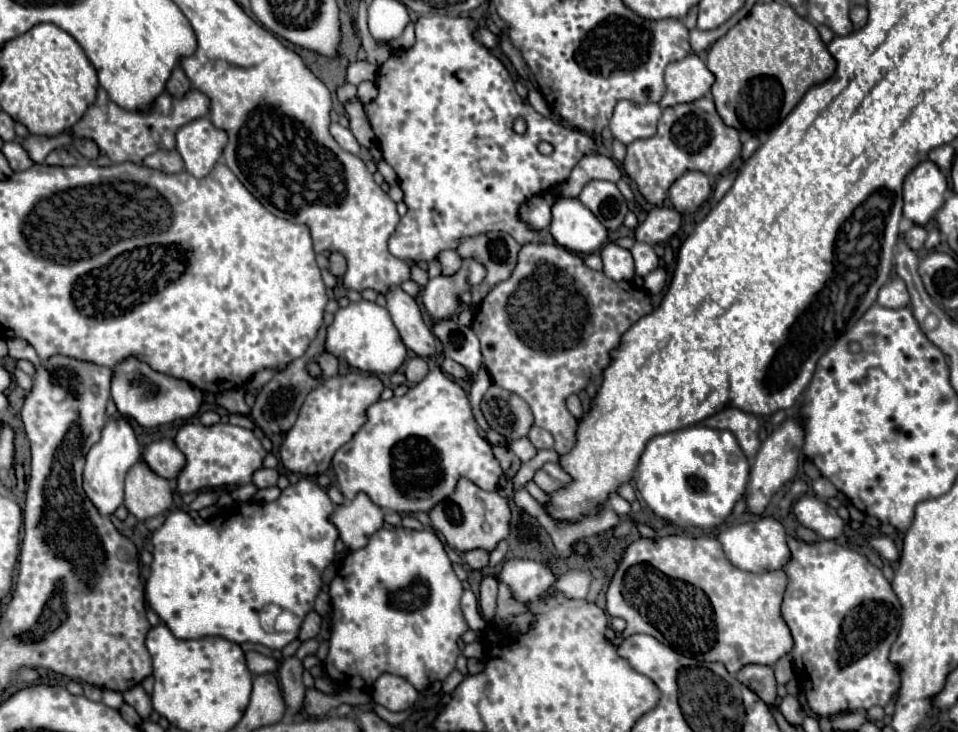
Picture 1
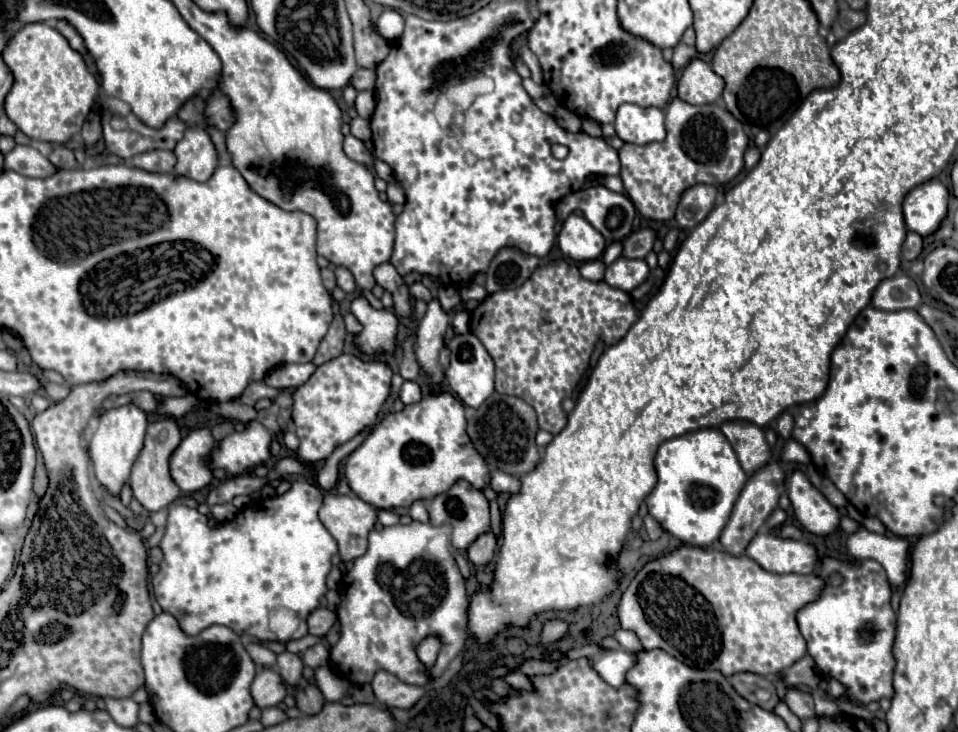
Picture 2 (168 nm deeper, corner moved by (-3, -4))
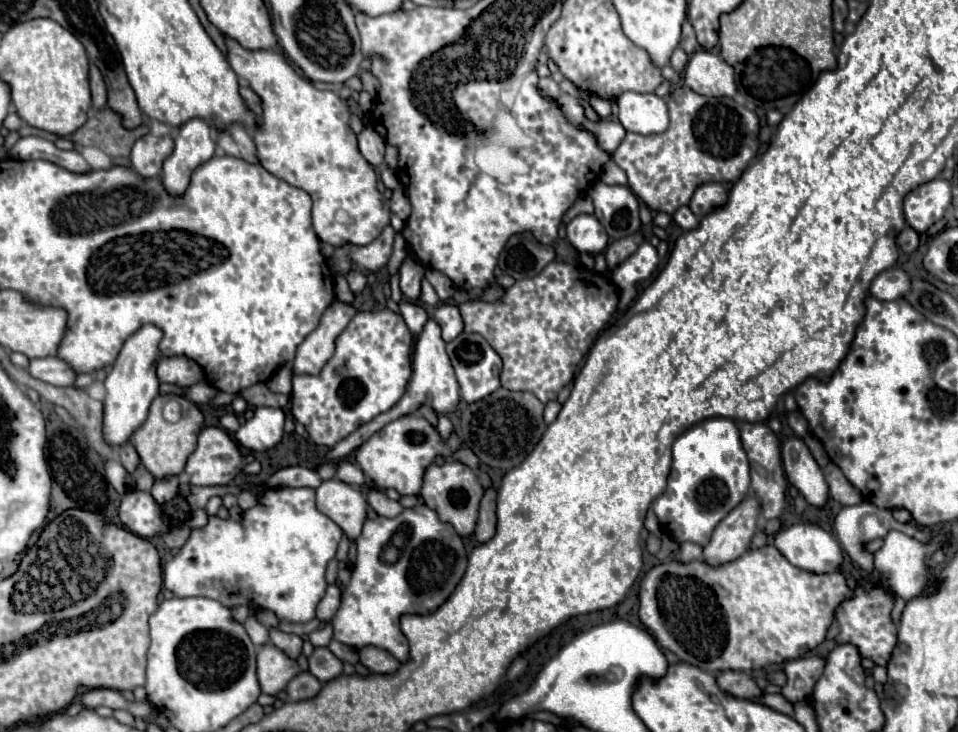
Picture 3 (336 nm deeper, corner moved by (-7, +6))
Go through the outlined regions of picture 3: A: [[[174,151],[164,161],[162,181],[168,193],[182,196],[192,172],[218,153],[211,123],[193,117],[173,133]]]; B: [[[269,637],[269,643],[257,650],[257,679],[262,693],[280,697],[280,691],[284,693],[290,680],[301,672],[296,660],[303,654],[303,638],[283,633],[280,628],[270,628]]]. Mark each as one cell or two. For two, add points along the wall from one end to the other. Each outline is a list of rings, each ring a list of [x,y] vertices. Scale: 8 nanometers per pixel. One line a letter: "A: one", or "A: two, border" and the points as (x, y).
A: one
B: two, border (269, 642), (282, 651), (295, 660)

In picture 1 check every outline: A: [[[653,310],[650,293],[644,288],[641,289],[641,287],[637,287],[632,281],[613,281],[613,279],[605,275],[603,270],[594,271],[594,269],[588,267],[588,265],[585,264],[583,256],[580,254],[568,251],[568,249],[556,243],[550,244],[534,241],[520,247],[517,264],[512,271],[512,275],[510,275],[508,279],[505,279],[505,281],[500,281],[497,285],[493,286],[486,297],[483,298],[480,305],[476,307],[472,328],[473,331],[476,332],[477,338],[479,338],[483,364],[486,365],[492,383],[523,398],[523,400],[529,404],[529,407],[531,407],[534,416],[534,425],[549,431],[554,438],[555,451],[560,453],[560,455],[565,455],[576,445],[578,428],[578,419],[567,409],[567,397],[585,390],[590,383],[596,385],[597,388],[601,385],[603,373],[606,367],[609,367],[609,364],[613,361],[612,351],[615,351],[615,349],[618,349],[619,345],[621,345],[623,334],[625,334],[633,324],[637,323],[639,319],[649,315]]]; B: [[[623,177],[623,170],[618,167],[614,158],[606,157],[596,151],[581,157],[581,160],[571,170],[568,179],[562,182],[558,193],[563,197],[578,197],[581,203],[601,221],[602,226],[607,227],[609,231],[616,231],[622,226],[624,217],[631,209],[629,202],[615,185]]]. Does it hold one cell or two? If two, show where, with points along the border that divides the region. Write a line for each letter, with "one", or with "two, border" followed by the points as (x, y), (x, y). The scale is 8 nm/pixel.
A: one
B: two, border (614, 183), (611, 180), (599, 178), (589, 180), (579, 191), (578, 196)

